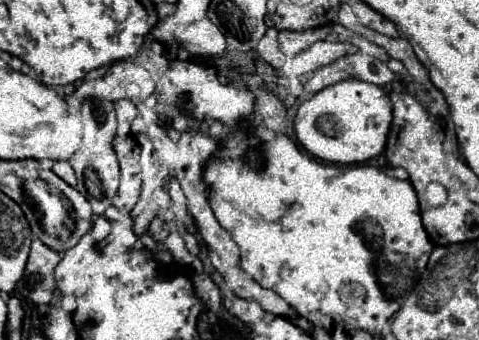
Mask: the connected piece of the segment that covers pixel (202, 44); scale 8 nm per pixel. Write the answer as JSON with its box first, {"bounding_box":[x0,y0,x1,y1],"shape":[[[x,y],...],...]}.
{"bounding_box":[177,18,227,56],"shape":[[[203,18],[199,22],[179,28],[177,40],[189,54],[199,54],[199,56],[221,54],[227,46],[225,33],[211,18]]]}

